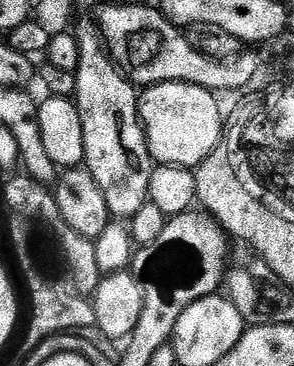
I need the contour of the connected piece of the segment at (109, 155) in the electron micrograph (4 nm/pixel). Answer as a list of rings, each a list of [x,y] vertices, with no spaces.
[[[92,23],[89,24],[75,32],[81,55],[75,73],[75,103],[83,122],[85,164],[95,182],[104,190],[110,217],[132,218],[149,200],[149,175],[153,172],[155,161],[149,155],[149,142],[139,123],[138,89],[130,83],[126,73],[113,63],[100,31]]]

